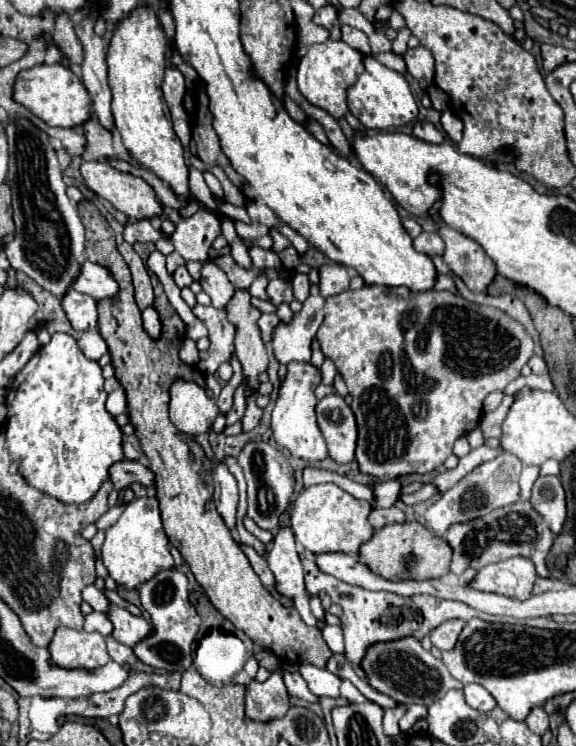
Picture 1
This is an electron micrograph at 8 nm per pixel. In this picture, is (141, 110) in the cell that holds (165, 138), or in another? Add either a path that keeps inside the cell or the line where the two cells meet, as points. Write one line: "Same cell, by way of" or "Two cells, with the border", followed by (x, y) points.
Same cell, by way of (160, 143), (152, 131), (143, 124)

